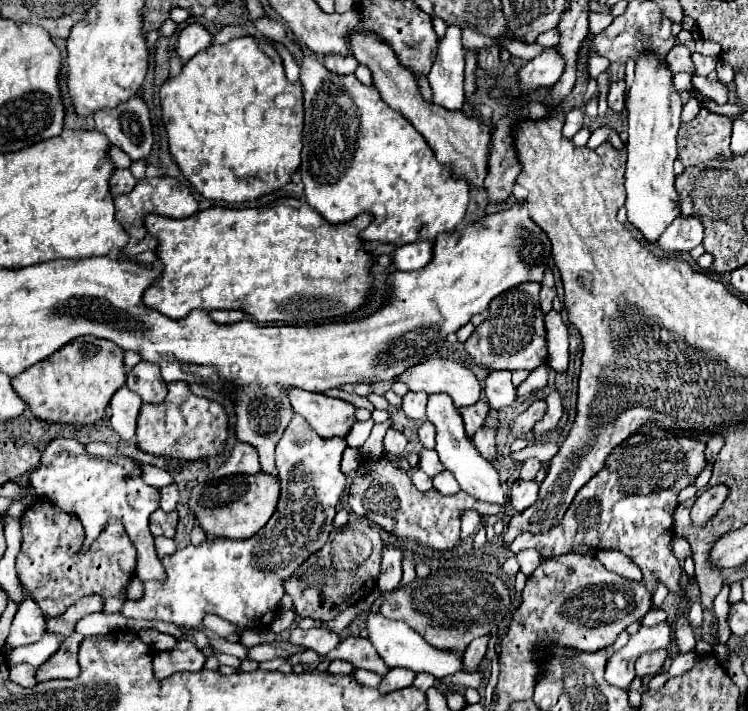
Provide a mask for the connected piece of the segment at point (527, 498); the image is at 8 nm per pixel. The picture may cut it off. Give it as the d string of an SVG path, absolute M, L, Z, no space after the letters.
M516 480L510 486L510 504L516 512L522 512L528 506L532 506L536 502L536 498L538 498L538 484L534 480L532 482Z

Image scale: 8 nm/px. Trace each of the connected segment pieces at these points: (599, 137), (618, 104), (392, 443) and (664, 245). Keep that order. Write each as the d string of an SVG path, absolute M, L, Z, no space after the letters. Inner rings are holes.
M598 128L598 130L594 130L592 132L592 136L590 136L590 140L588 140L588 148L598 148L602 142L606 142L608 140L608 136L610 136L610 130L608 128Z
M624 80L610 86L608 106L610 106L614 112L624 112Z
M390 428L390 430L386 432L386 436L384 436L384 448L386 448L386 452L388 452L388 454L392 454L392 456L402 454L402 452L404 452L406 442L408 442L408 440L406 440L406 436L404 436L402 432L394 430L394 428Z
M678 216L660 236L658 248L670 254L678 252L690 252L702 242L704 226L694 216Z

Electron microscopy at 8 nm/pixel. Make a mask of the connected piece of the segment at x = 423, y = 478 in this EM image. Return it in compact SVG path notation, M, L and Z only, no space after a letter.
M416 470L414 474L412 474L412 482L414 482L414 486L418 488L418 490L430 490L432 488L432 478L428 476L428 474L424 474L422 470Z

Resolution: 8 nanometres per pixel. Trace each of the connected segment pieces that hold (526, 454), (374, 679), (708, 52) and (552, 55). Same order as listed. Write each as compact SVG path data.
M532 442L532 444L528 444L522 450L520 462L526 460L526 458L538 458L540 462L548 462L556 452L558 452L556 444L550 444L550 442Z
M354 670L352 678L354 678L358 684L362 684L362 686L368 686L368 688L376 688L376 686L380 684L380 680L382 680L378 674L374 674L374 672L368 672L368 670Z
M698 40L698 42L696 42L696 52L702 54L702 56L718 56L718 54L720 54L720 44Z
M550 48L518 70L518 84L526 84L526 86L532 84L534 88L530 90L536 92L538 88L554 85L560 78L562 70L564 70L564 60L554 48Z

